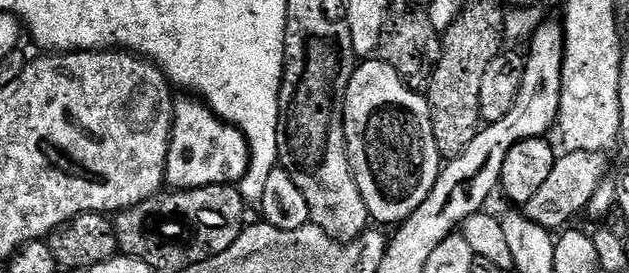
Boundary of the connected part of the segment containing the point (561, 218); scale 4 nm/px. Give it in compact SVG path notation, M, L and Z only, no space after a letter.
M591 151L562 153L551 168L551 176L547 176L546 182L539 187L539 192L535 192L535 196L531 196L531 200L524 203L525 217L539 224L544 230L560 231L562 227L569 224L564 222L571 221L577 213L581 214L586 209L591 196L595 195L601 182L606 181L604 160L606 159L600 153Z

